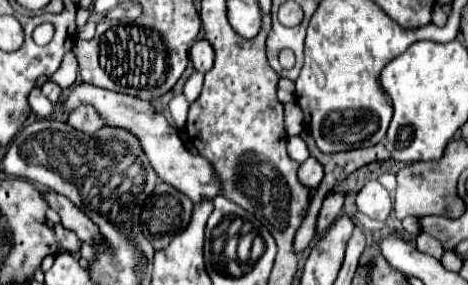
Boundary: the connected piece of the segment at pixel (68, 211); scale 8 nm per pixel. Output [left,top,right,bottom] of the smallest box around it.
[42,191,98,243]

